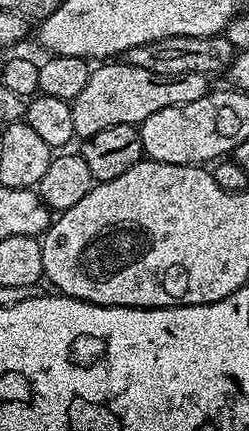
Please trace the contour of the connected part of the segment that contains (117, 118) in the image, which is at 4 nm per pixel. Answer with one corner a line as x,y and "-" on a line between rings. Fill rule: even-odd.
122,60
99,66
102,66
99,70
98,67
91,69
88,84
84,84
84,92
80,92
80,96
76,96
72,103
72,128
82,140
116,124
140,124
152,116
152,112
160,112
160,108
172,108
176,104
200,100
200,96
208,92
208,78
204,74
153,74
139,66
128,66

